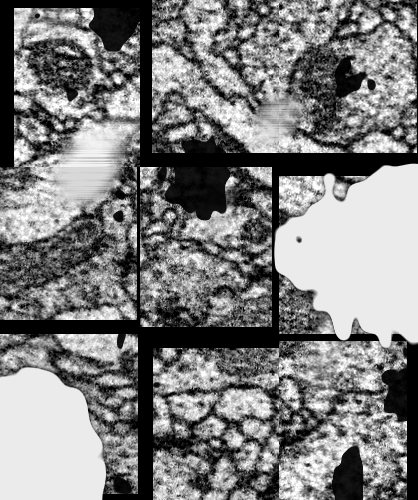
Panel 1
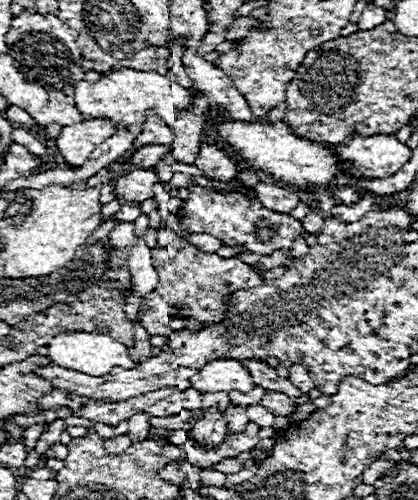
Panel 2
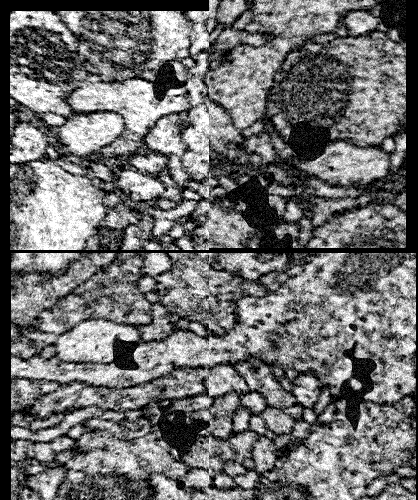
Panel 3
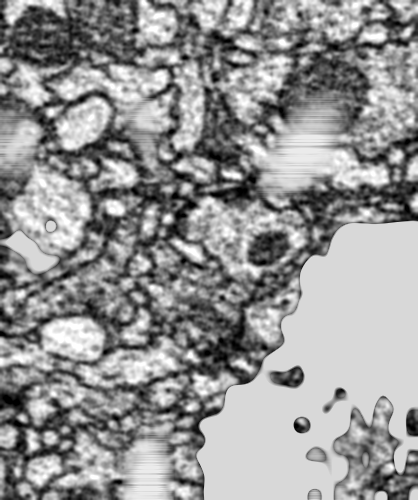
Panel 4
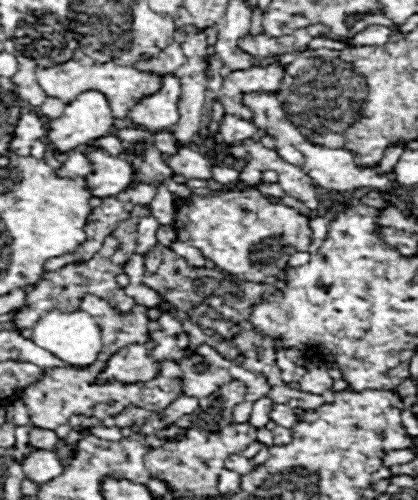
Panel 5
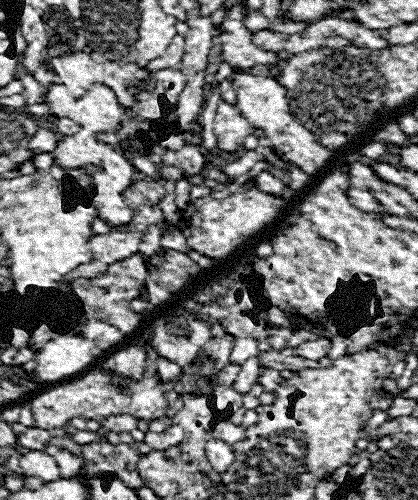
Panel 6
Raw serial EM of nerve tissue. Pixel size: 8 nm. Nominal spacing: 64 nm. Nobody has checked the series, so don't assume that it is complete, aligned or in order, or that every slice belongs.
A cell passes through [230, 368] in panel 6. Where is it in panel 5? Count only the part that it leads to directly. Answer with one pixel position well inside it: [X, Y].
[242, 411]

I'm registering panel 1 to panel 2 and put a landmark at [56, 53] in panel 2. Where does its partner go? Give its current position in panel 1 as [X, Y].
[72, 54]

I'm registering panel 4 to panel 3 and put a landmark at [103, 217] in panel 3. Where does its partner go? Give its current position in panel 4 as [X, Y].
[93, 212]

